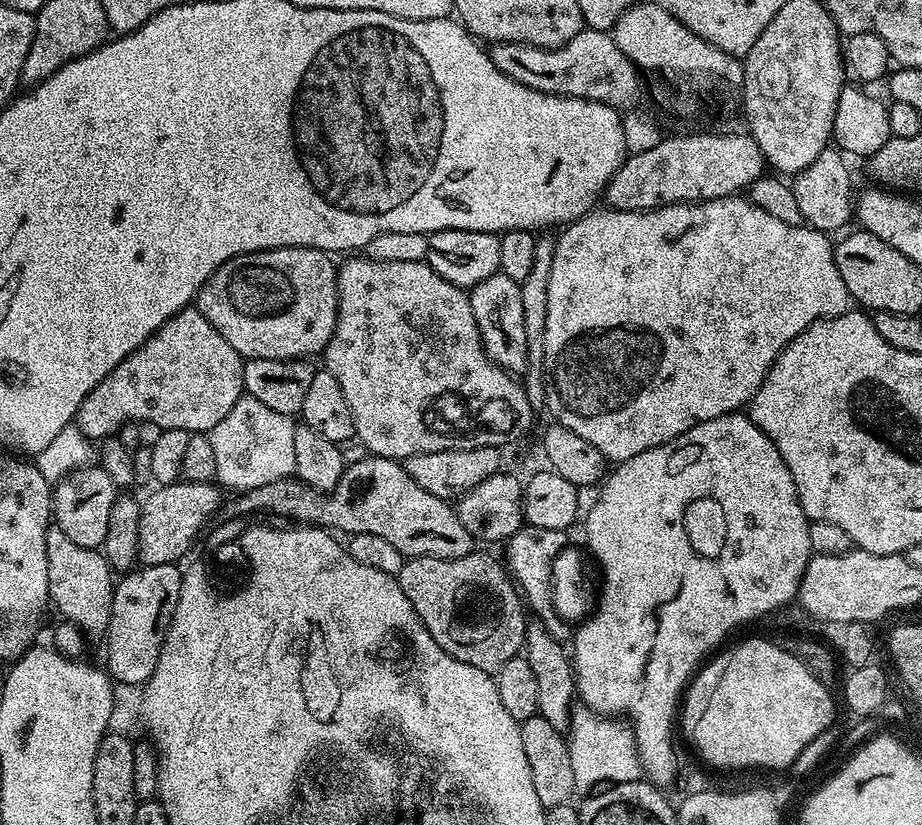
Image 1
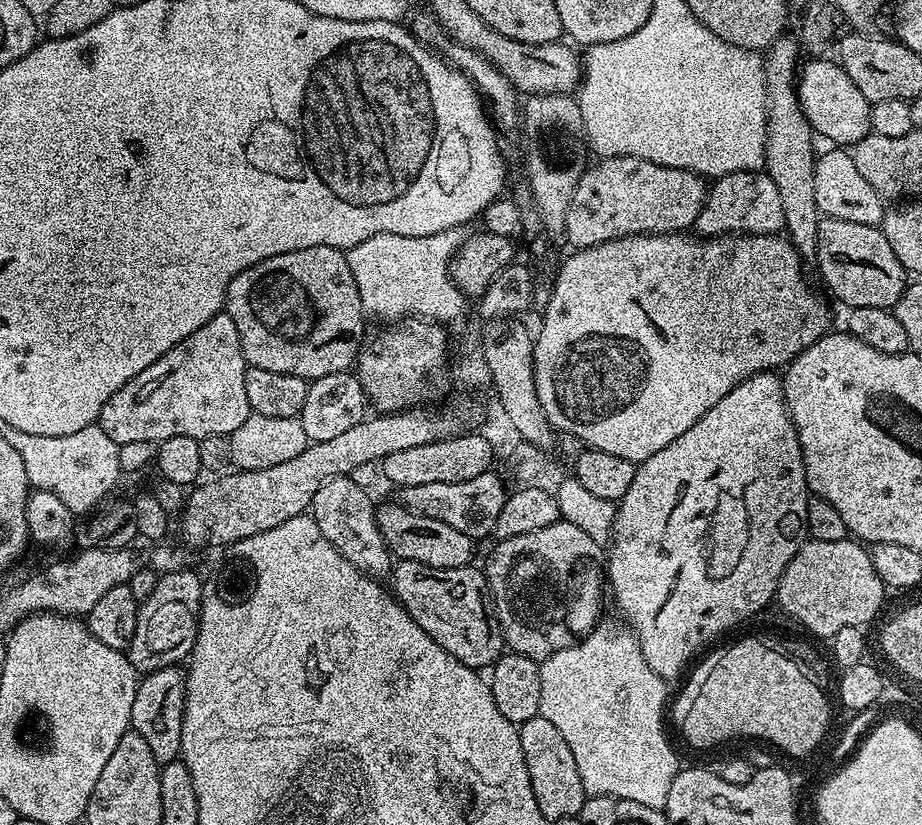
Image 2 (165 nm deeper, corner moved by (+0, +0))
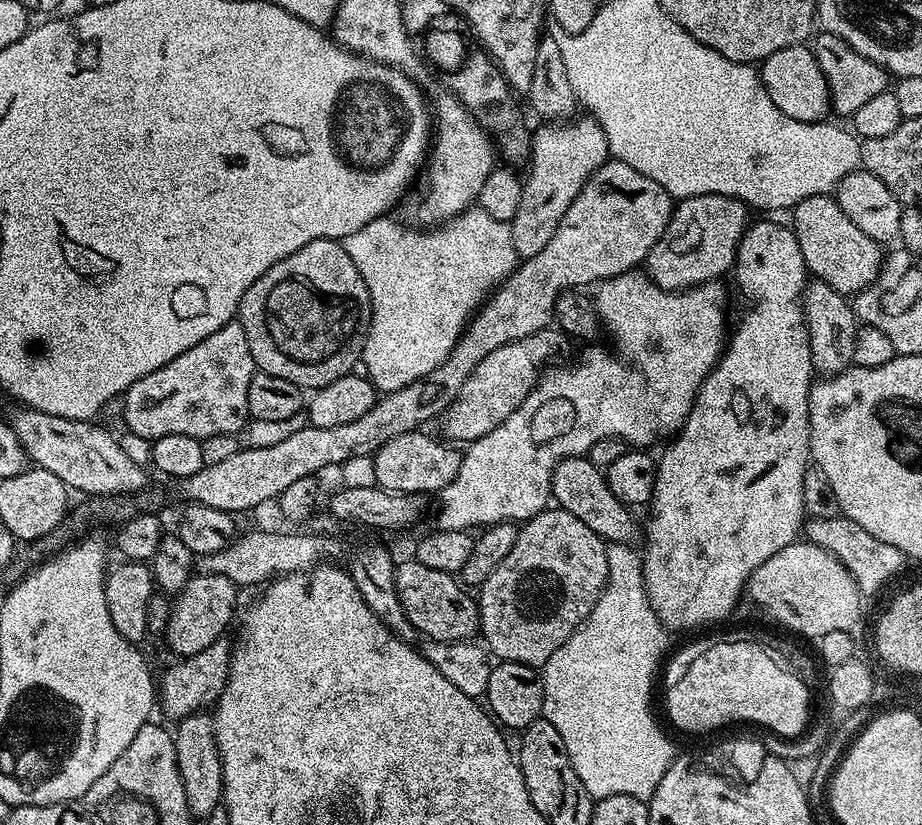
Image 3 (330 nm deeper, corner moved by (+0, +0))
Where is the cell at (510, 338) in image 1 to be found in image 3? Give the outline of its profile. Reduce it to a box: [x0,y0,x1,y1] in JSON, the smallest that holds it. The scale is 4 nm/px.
[550,455,642,545]

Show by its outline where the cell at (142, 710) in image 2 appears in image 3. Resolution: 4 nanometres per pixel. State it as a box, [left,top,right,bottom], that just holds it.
[158,638,233,722]

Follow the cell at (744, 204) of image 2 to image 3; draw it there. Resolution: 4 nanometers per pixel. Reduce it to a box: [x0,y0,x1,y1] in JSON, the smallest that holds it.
[646,194,750,292]

